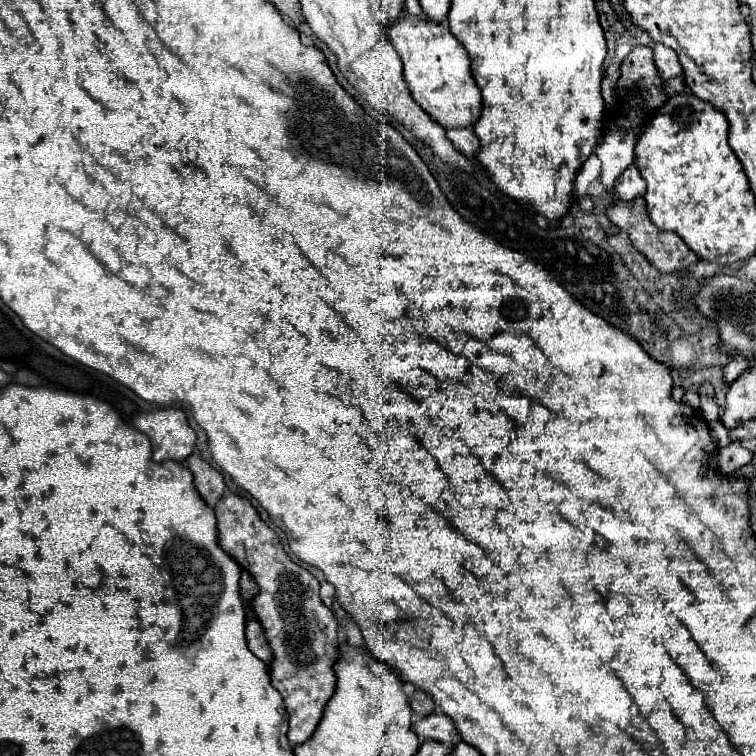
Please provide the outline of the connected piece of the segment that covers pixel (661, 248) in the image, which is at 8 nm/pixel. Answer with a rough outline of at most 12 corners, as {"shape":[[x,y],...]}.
{"shape":[[644,197],[614,201],[606,215],[660,271],[686,269],[698,257],[652,225]]}

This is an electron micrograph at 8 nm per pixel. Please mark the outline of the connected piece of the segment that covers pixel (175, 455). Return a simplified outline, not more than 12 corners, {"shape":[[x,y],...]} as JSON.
{"shape":[[180,409],[134,417],[148,435],[152,459],[184,461],[196,433]]}

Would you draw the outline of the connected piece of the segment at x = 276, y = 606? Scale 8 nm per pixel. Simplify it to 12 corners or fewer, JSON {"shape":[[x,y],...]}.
{"shape":[[246,497],[216,503],[220,547],[260,587],[290,745],[336,689],[336,617]]}

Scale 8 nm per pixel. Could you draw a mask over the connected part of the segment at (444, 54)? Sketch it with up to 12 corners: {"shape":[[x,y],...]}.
{"shape":[[402,13],[388,41],[414,101],[472,129],[482,97],[464,45]]}

